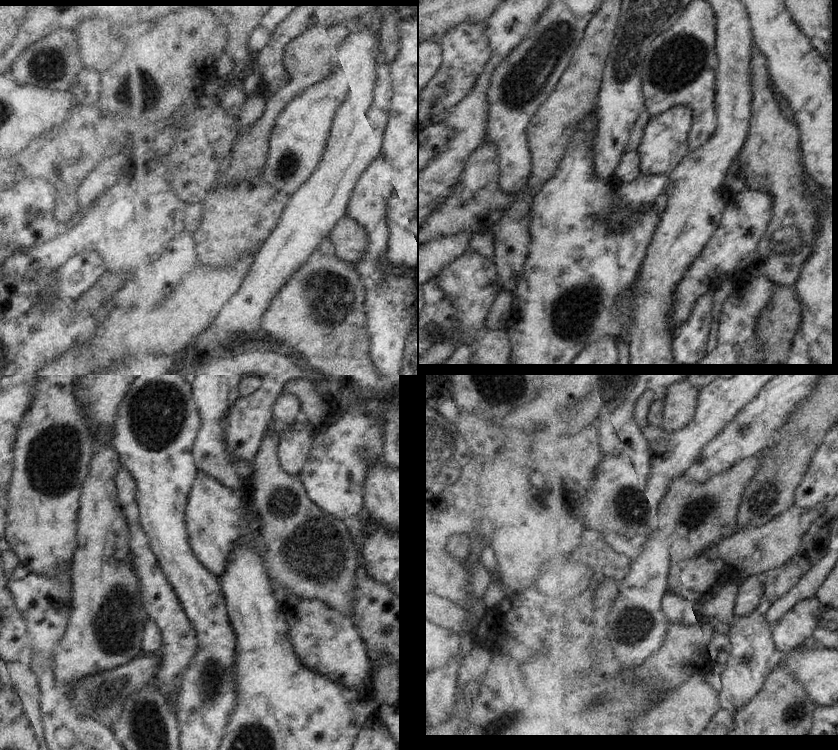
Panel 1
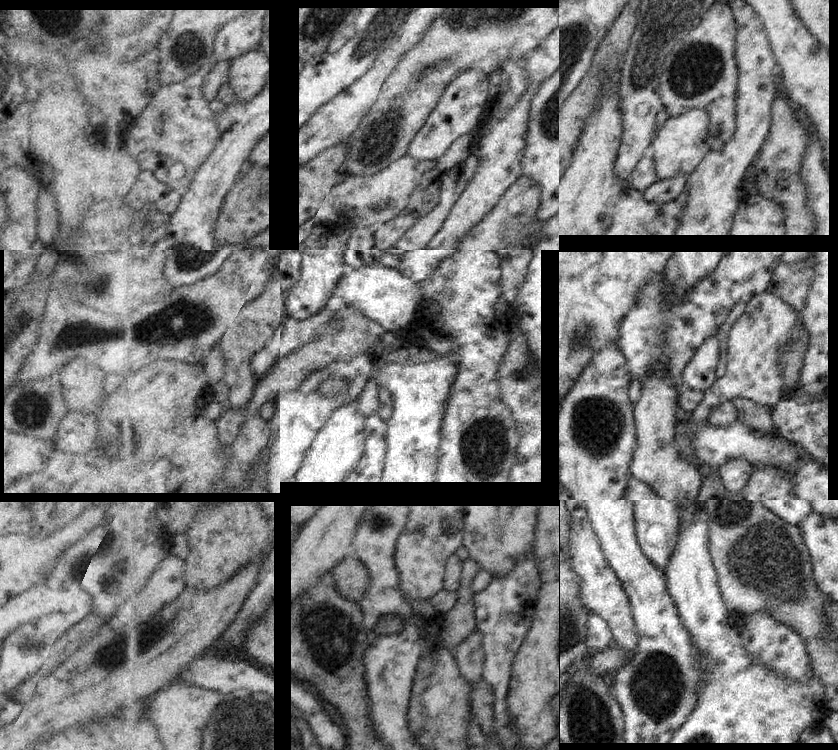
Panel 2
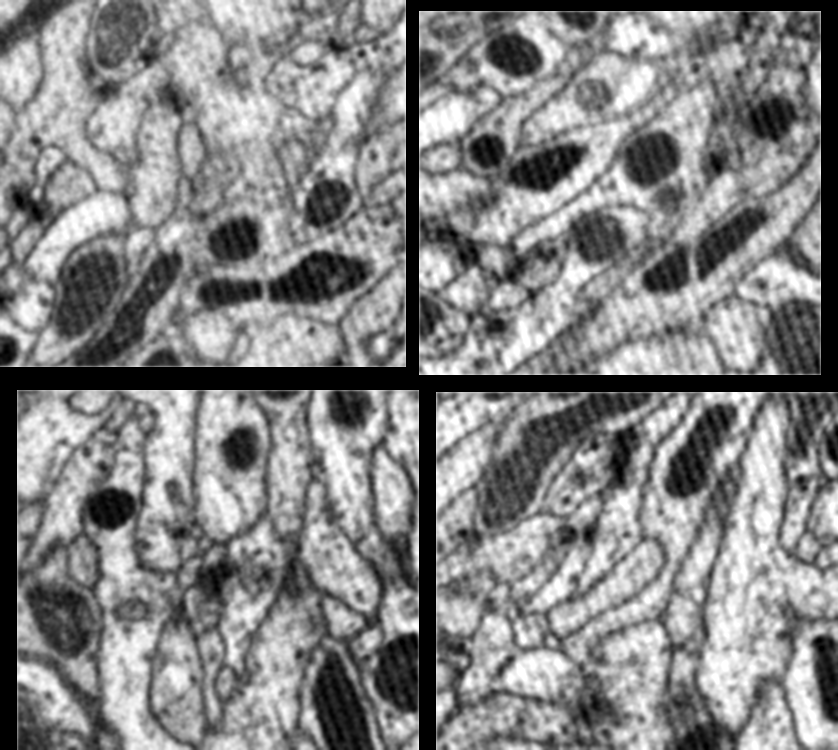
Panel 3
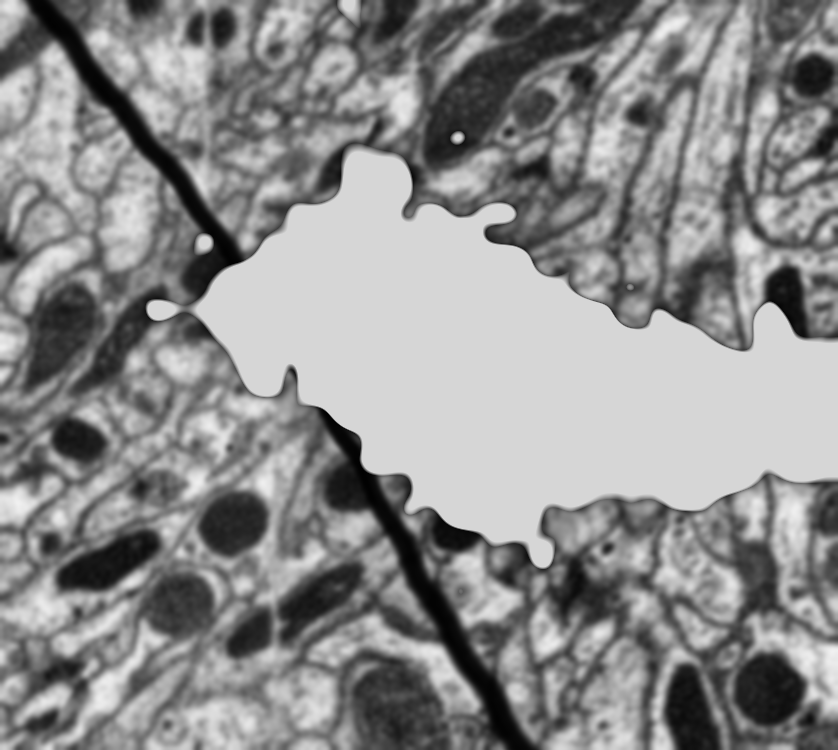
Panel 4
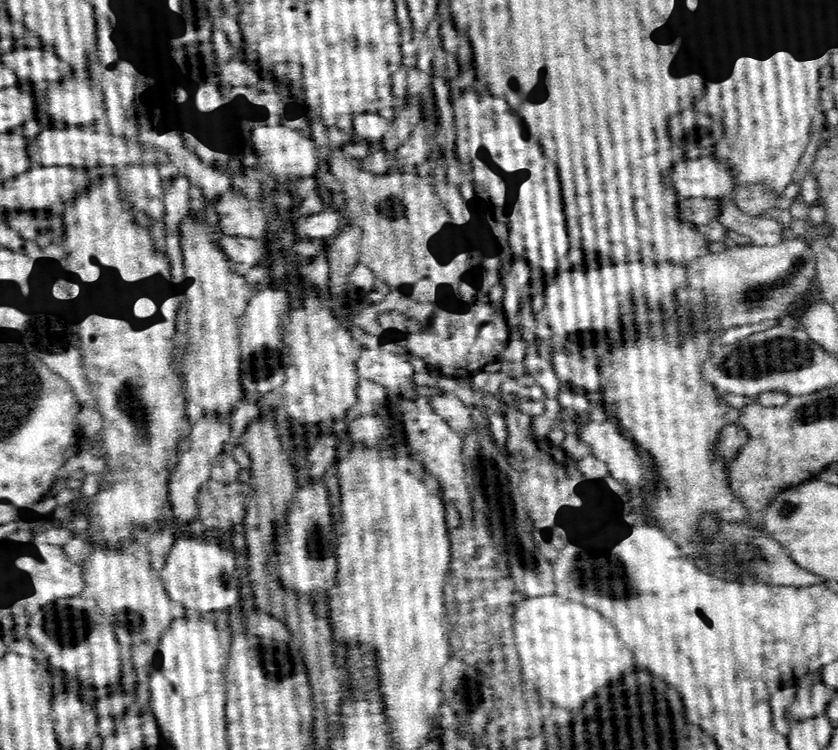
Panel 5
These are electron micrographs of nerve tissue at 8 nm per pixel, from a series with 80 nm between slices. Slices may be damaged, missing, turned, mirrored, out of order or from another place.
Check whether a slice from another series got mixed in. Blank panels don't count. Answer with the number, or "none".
5

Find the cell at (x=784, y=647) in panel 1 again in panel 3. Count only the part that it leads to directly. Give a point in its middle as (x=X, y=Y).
(x=530, y=631)

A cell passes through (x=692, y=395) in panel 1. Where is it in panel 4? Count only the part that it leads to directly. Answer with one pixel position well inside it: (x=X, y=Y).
(x=335, y=65)

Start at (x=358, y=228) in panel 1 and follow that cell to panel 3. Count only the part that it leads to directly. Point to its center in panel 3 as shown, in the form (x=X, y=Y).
(x=84, y=556)

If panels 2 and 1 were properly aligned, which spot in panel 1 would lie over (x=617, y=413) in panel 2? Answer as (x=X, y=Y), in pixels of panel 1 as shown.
(x=174, y=402)

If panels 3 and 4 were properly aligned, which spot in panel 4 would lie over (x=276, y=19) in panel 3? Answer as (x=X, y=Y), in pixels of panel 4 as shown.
(x=226, y=87)

